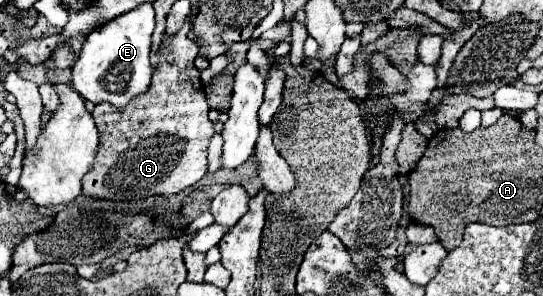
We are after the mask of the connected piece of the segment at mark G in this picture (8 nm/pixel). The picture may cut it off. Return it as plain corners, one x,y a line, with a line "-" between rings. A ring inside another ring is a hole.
190,18
186,20
184,28
166,38
158,50
160,66
154,70
150,90
144,96
138,96
128,102
126,108
112,108
110,104
98,104
94,110
94,122
100,132
100,146
96,152
96,162
92,164
90,172
82,180
82,192
92,198
110,198
110,200
140,200
146,196
172,196
178,194
196,182
200,182
208,172
206,150
210,138
216,134
214,124
208,120
208,102
206,92
200,82
200,72
196,72
194,58
198,56
198,44
188,40
-
166,56
174,56
174,64
166,62

